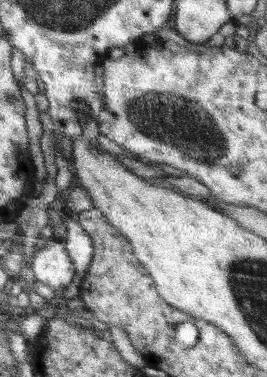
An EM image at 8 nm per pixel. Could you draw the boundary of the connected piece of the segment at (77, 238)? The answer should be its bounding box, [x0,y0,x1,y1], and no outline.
[63,216,94,301]

